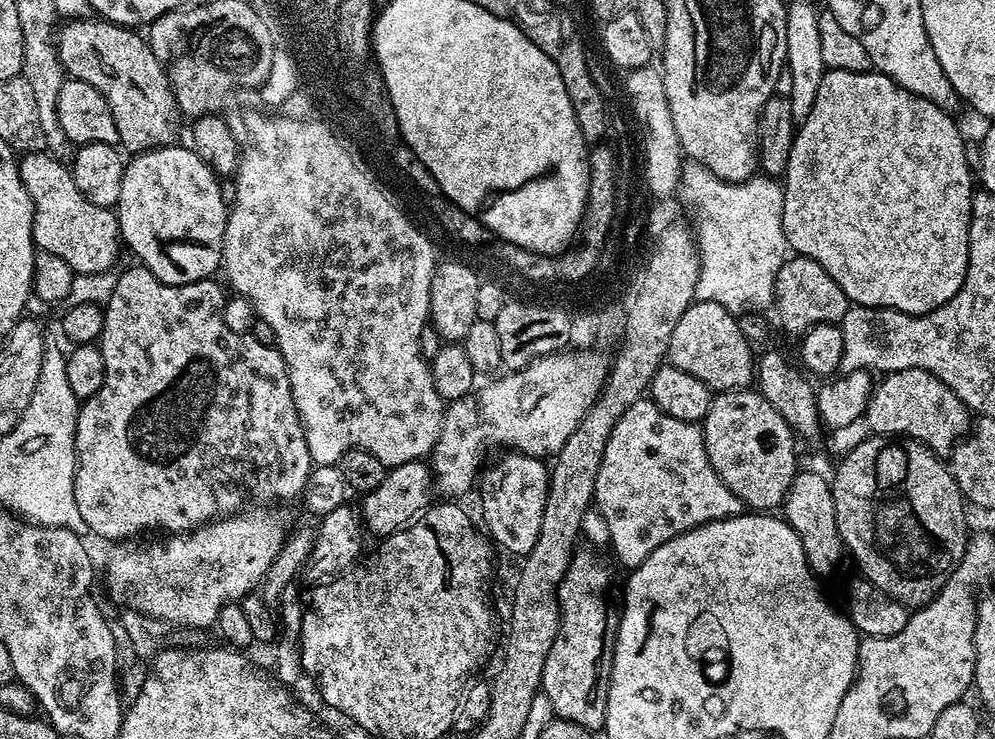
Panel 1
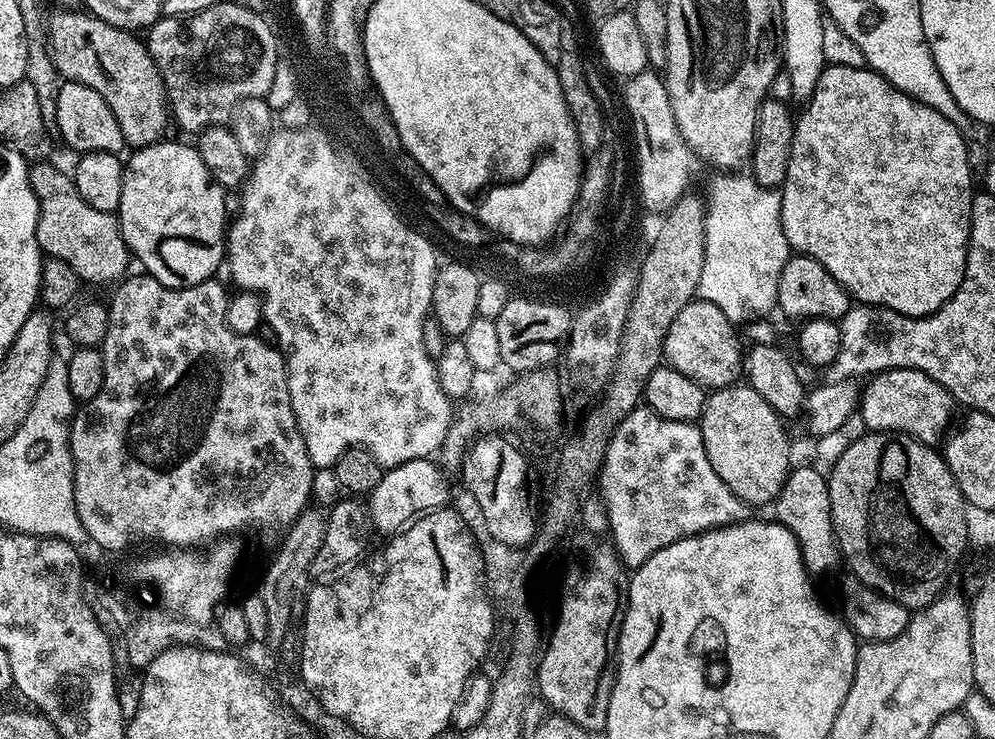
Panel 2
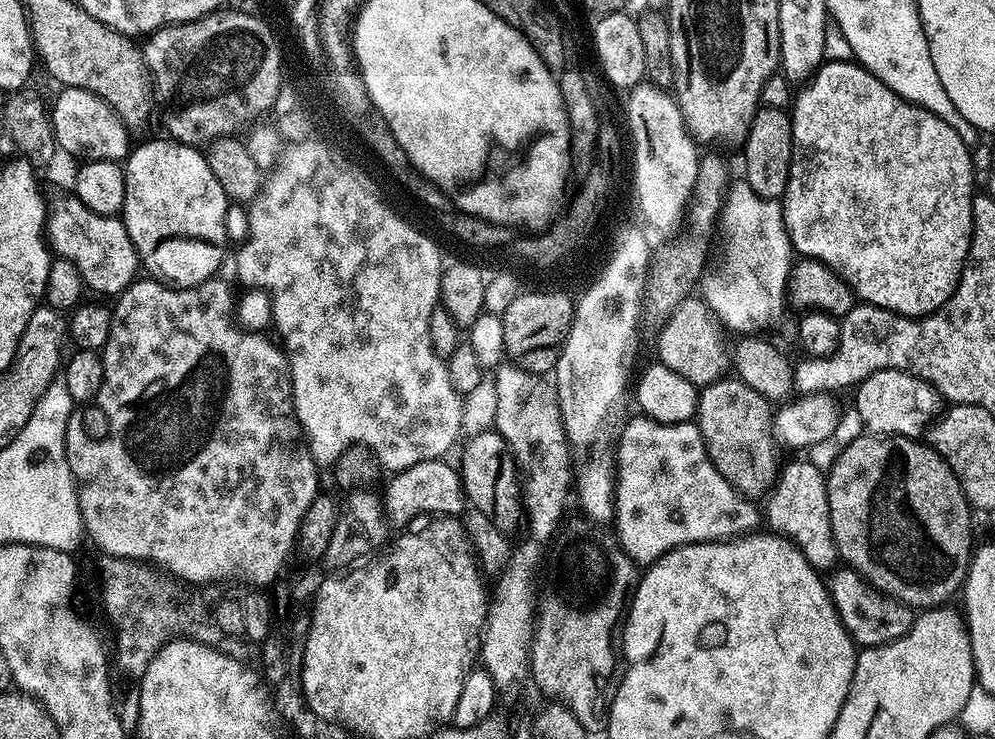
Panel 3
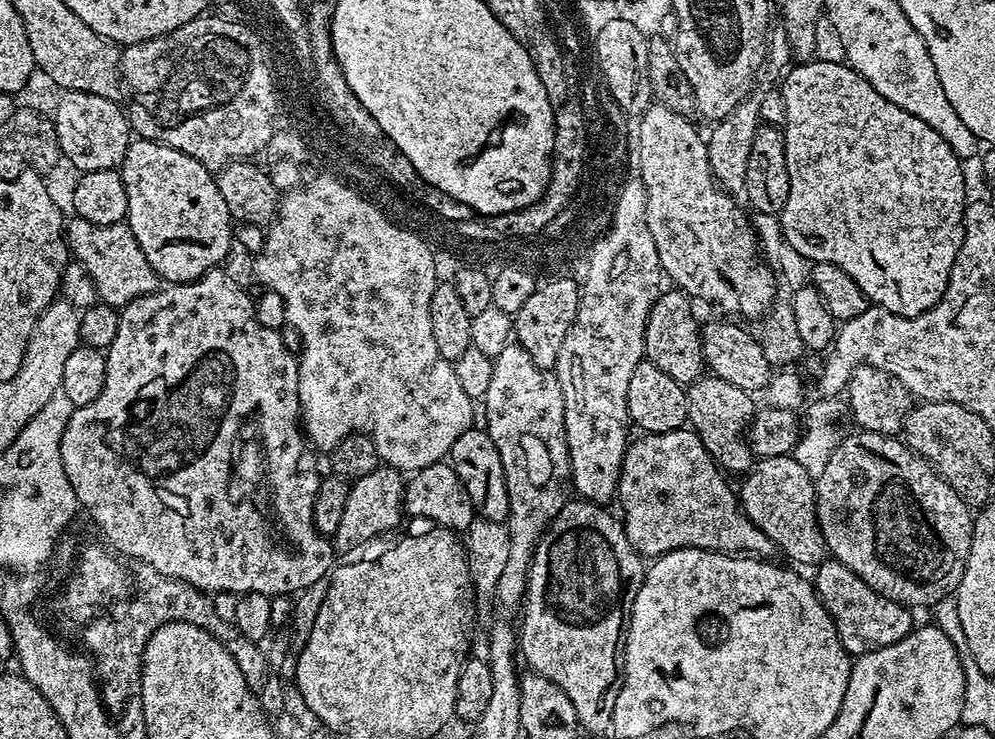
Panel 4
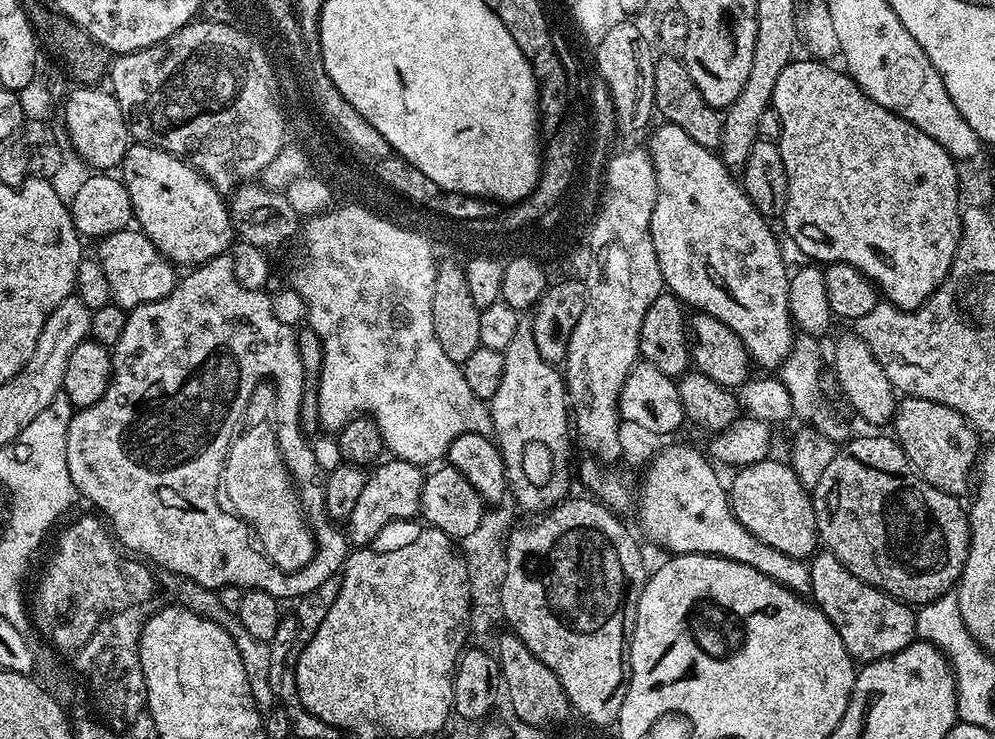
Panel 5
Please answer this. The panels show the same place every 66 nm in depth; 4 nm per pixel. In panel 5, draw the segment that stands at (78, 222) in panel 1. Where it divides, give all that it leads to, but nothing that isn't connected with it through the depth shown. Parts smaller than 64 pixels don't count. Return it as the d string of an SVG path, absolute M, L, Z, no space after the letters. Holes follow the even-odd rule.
M129 226L109 236L101 236L97 244L100 245L97 246L94 256L102 266L102 274L106 274L106 282L112 295L111 303L131 310L146 302L158 302L158 298L166 298L166 294L174 290L178 279L177 269L139 227Z

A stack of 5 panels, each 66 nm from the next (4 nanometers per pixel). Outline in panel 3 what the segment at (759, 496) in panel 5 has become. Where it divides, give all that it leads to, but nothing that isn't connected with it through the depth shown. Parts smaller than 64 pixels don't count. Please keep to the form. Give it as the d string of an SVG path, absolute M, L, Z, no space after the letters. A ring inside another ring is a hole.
M802 458L802 460L792 460L788 465L781 467L779 469L778 475L776 476L774 483L771 485L770 494L772 497L768 500L768 505L763 505L762 516L766 521L766 524L769 524L771 531L777 536L782 536L784 539L789 540L795 548L801 552L802 555L806 558L806 562L810 562L810 566L817 570L831 570L837 567L838 557L836 554L836 543L834 542L834 534L832 533L832 527L830 526L830 502L828 501L828 481L826 479L825 473L821 471L818 466L814 466L808 458Z

